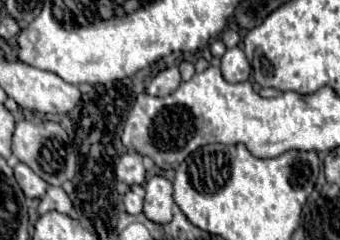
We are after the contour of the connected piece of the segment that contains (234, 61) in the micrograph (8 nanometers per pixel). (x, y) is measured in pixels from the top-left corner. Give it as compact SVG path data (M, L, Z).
M239 47L227 49L227 53L221 57L221 73L229 83L241 83L249 79L251 65Z

